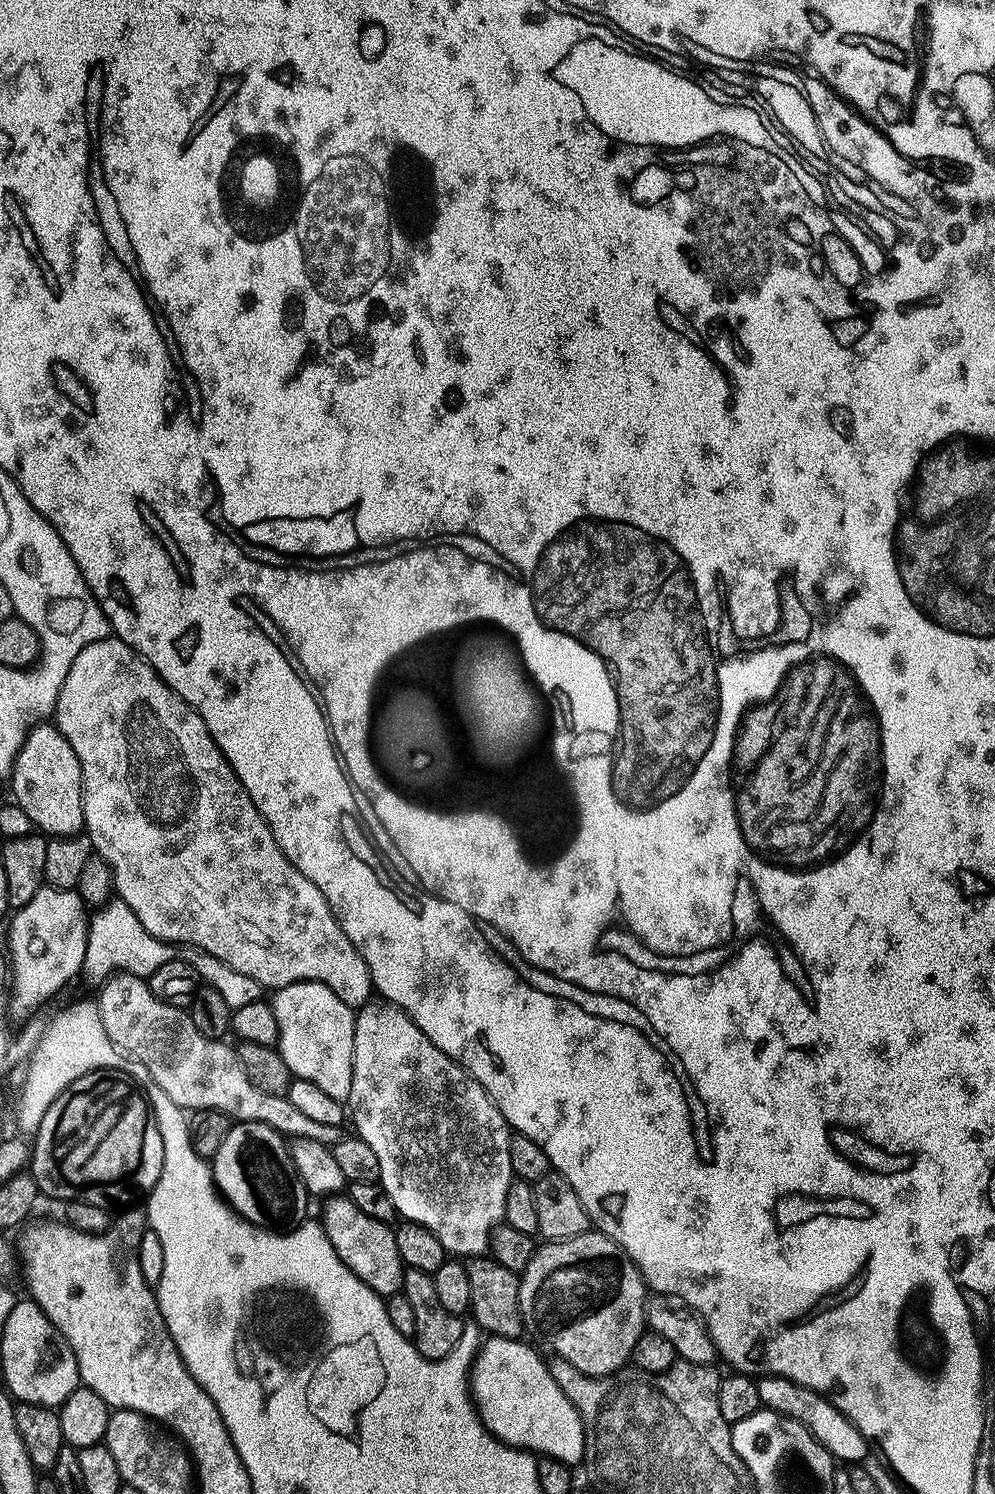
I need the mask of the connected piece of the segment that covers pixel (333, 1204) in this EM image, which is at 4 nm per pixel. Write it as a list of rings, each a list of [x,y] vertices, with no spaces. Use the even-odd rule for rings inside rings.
[[[346,1194],[325,1199],[323,1204],[324,1232],[330,1238],[340,1261],[381,1298],[397,1295],[404,1287],[406,1265],[400,1261],[393,1225],[384,1224],[378,1218],[370,1218],[370,1214],[362,1214],[362,1210],[358,1210],[358,1206],[354,1206]]]

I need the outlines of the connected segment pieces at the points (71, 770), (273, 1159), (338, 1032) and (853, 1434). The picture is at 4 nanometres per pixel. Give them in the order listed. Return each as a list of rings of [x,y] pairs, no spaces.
[[[40,722],[29,731],[20,747],[20,753],[12,764],[11,799],[30,817],[33,829],[39,830],[45,837],[78,836],[84,832],[84,779],[78,762],[78,754],[66,742],[66,738],[52,722]]]
[[[236,1122],[210,1157],[212,1181],[229,1208],[255,1228],[291,1230],[309,1219],[310,1197],[288,1152],[289,1141],[268,1124]]]
[[[299,980],[285,988],[277,988],[271,993],[270,1003],[274,1010],[274,1018],[278,1018],[278,1030],[280,1031],[279,1052],[290,1066],[293,1077],[306,1082],[314,1082],[330,1098],[341,1102],[347,1101],[350,1094],[350,1082],[352,1081],[352,1055],[354,1054],[354,1026],[356,1025],[356,1012],[334,994],[324,984],[313,980]]]
[[[761,1375],[754,1384],[755,1399],[761,1400],[763,1407],[770,1412],[777,1412],[810,1430],[810,1434],[823,1446],[829,1454],[832,1455],[833,1461],[841,1462],[845,1460],[845,1465],[859,1465],[870,1453],[870,1441],[838,1410],[833,1404],[824,1397],[821,1392],[816,1392],[813,1388],[802,1386],[793,1380],[787,1380],[781,1376]]]

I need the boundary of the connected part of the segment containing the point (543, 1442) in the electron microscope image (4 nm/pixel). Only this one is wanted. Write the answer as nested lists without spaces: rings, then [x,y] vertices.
[[[488,1336],[480,1345],[470,1369],[470,1395],[485,1428],[503,1444],[527,1450],[540,1456],[553,1456],[563,1464],[576,1466],[586,1456],[584,1423],[578,1410],[558,1390],[558,1382],[550,1374],[545,1357],[540,1357],[523,1339],[511,1340],[501,1336]]]

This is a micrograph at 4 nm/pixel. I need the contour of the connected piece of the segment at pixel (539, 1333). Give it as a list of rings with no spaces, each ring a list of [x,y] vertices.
[[[617,1244],[612,1247],[612,1252],[579,1253],[577,1258],[539,1276],[539,1280],[540,1284],[535,1284],[536,1291],[530,1298],[529,1309],[522,1313],[524,1327],[552,1351],[553,1357],[570,1362],[570,1366],[587,1376],[611,1376],[631,1361],[634,1346],[646,1330],[650,1296],[639,1268]]]

